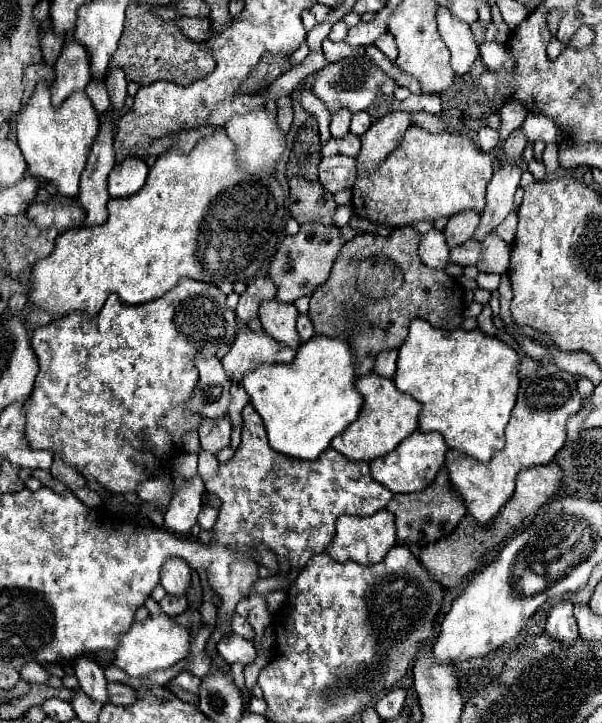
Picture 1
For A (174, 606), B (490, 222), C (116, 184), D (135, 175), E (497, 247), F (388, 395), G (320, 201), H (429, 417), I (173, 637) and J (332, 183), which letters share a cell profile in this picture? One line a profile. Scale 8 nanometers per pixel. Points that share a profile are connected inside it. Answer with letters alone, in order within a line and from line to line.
A
B
C D
E
F
G
H
I
J

